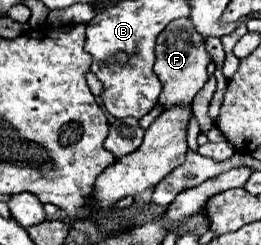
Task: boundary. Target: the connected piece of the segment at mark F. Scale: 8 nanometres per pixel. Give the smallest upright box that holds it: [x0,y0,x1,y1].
[154,18,212,108]

